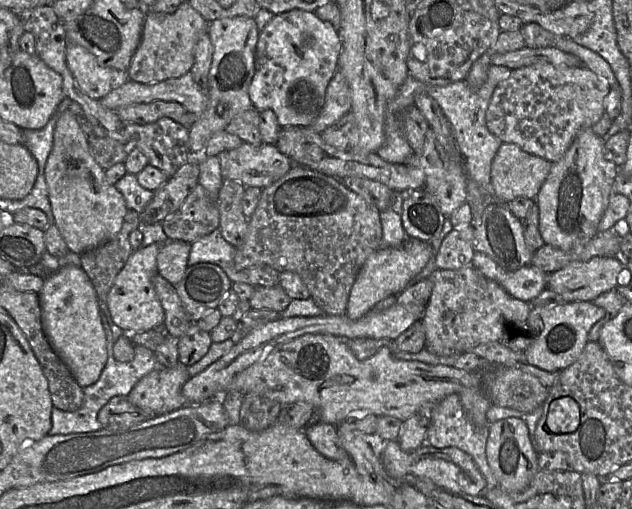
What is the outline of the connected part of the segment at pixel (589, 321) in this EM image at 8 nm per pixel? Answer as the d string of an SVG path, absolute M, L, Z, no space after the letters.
M590 301L564 302L553 307L532 307L528 331L532 344L524 352L530 365L548 372L561 372L575 363L588 343L588 334L595 323L602 320L606 311Z

